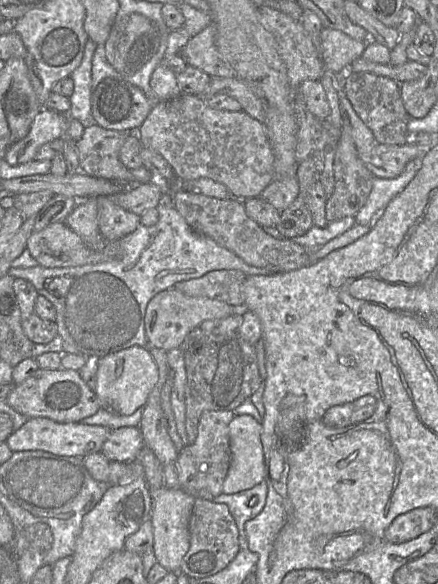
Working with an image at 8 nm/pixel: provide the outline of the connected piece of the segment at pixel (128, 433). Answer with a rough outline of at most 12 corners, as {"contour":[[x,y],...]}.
{"contour":[[139,427],[110,431],[100,453],[131,463],[143,446]]}

